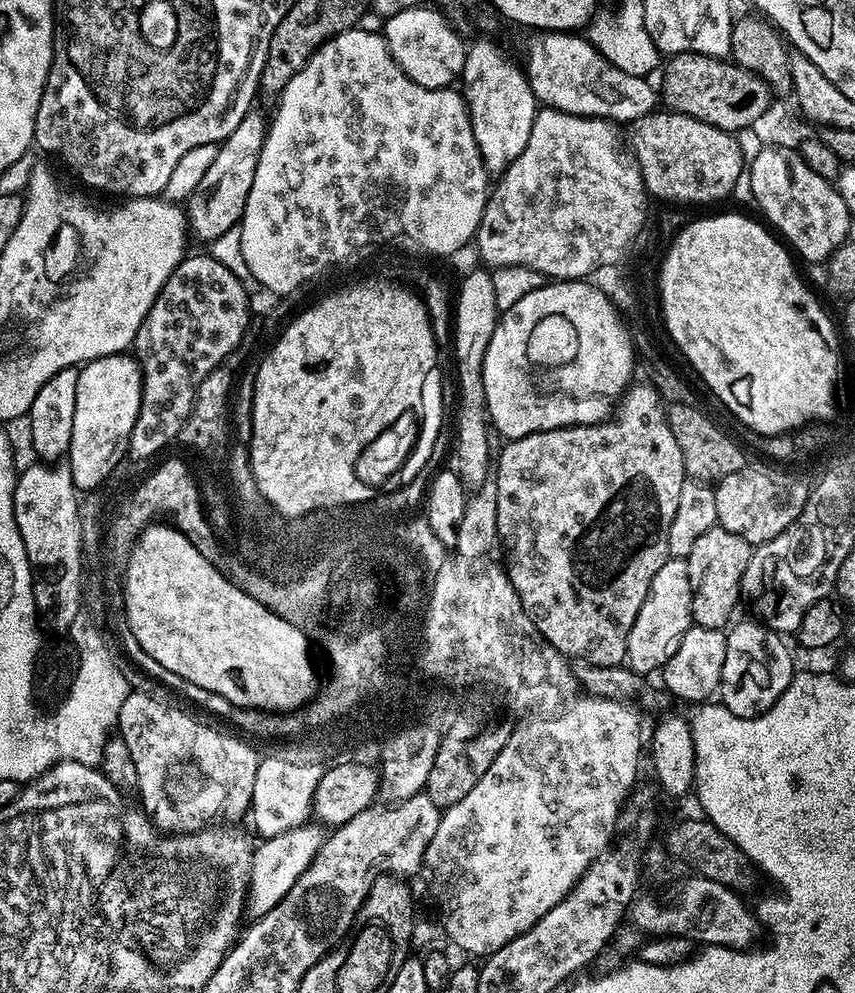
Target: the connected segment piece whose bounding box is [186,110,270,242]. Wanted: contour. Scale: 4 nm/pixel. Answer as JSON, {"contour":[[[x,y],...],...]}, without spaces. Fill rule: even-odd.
{"contour":[[[259,110],[247,112],[238,122],[234,134],[227,136],[216,149],[214,163],[206,170],[202,182],[186,201],[188,226],[193,237],[211,242],[226,234],[226,230],[237,227],[244,216],[246,198],[250,186],[254,186],[254,170],[258,170],[258,158],[262,154],[264,140],[268,136],[270,120]]]}

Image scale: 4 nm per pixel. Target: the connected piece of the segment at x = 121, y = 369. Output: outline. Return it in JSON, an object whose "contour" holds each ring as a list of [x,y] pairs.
{"contour":[[[135,355],[103,356],[79,369],[78,398],[74,402],[74,434],[66,463],[77,489],[96,490],[129,455],[128,443],[142,402],[140,364]]]}

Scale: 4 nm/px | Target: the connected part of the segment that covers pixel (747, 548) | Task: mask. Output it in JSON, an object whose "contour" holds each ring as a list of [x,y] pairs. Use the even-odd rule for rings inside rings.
{"contour":[[[719,526],[711,528],[694,542],[686,558],[691,586],[693,623],[700,627],[723,629],[730,618],[738,598],[741,599],[741,579],[744,577],[752,546],[740,535]]]}

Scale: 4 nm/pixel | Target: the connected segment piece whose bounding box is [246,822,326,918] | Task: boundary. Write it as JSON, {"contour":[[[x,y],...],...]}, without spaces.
{"contour":[[[307,822],[296,829],[286,830],[285,833],[278,834],[277,837],[261,839],[255,845],[252,853],[246,901],[247,913],[251,917],[259,918],[270,910],[274,910],[274,906],[278,906],[278,902],[282,902],[282,898],[286,898],[290,886],[294,886],[294,882],[298,882],[298,878],[310,866],[310,862],[324,845],[325,839],[325,829],[312,822]]]}

